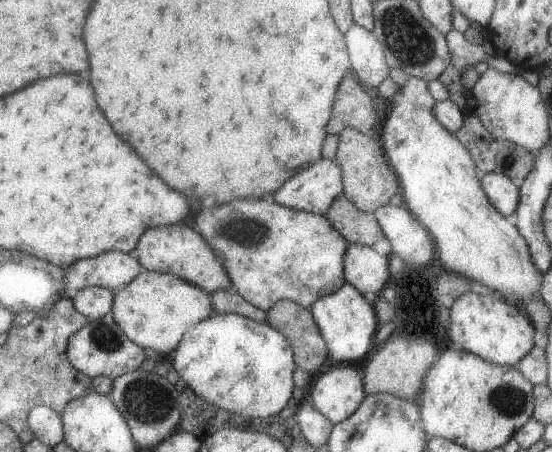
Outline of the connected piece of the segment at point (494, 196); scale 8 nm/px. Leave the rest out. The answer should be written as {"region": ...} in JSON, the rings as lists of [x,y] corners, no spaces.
{"region":[[[494,170],[480,176],[483,190],[491,204],[503,216],[513,219],[519,206],[520,188],[507,175],[496,173]]]}

